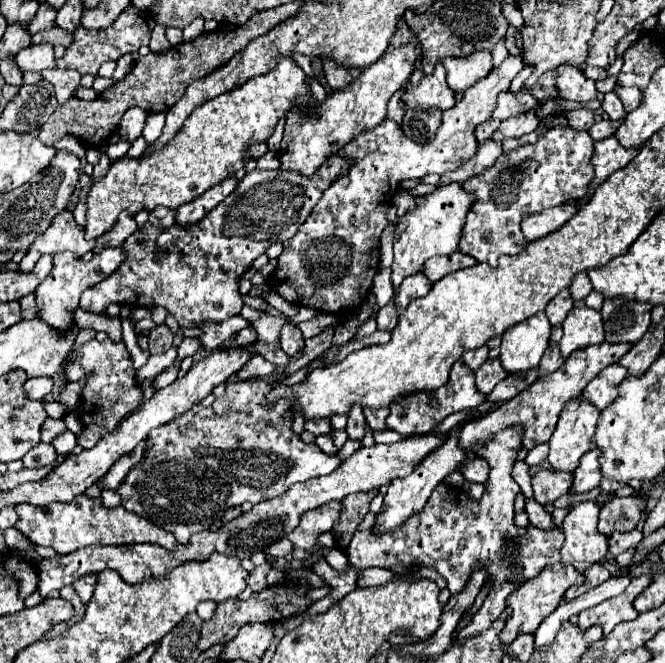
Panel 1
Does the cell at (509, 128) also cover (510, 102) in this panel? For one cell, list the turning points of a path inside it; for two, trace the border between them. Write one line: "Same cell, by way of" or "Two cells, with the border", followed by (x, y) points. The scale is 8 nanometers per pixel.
Two cells, with the border (501, 122), (514, 118), (516, 117), (516, 115), (524, 114), (526, 111), (533, 110), (539, 104)

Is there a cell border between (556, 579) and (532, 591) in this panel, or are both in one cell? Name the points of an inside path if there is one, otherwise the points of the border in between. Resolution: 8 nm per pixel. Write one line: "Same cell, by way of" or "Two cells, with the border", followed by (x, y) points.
Same cell, by way of (557, 581)

